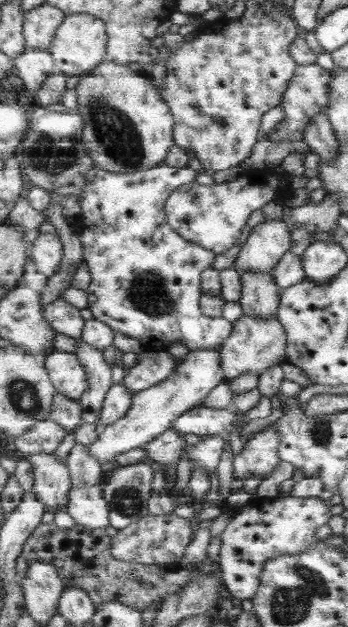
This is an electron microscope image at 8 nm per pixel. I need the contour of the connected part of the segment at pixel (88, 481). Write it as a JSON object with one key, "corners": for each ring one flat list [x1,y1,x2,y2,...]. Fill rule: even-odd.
{"corners":[[77,444,67,457,73,487,88,487,102,484,105,481,102,464,86,445]]}

